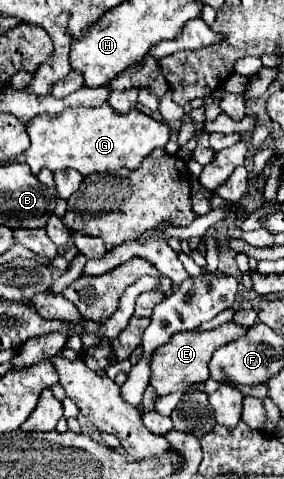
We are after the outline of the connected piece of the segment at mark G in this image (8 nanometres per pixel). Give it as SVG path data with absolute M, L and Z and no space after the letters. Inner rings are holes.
M110 105L100 107L66 107L58 115L40 115L34 117L26 131L30 135L30 147L16 161L28 163L36 175L42 167L50 171L58 169L76 169L82 175L114 169L136 169L156 147L164 147L170 139L170 127L164 121L152 119L142 113L138 107L132 107L128 113L116 113Z

